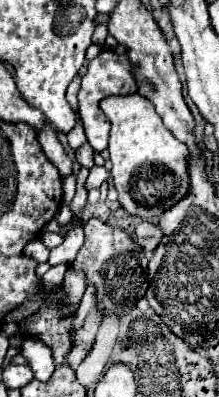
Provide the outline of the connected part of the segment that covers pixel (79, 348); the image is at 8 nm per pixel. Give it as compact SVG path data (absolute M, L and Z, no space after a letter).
M87 285L85 295L79 303L79 311L73 323L73 331L75 331L75 339L73 339L73 349L67 355L67 365L71 365L73 369L79 367L79 363L87 357L87 353L91 351L91 345L95 341L95 333L103 321L103 311L95 305L95 287Z

